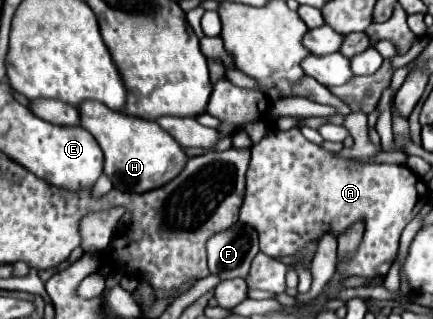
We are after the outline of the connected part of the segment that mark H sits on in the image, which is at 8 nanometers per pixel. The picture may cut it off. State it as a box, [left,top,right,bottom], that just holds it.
[78,101,188,193]

